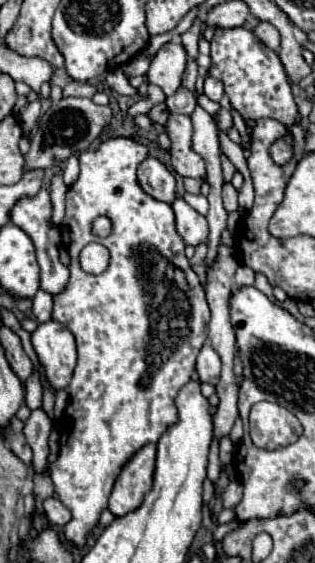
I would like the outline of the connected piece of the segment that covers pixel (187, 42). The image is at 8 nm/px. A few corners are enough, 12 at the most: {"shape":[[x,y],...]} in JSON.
{"shape":[[196,19],[182,35],[188,57],[198,57],[202,21]]}

